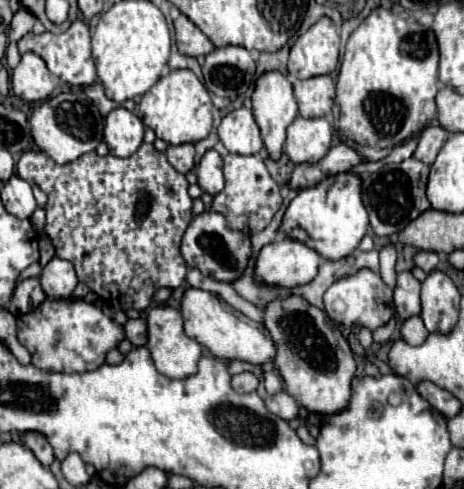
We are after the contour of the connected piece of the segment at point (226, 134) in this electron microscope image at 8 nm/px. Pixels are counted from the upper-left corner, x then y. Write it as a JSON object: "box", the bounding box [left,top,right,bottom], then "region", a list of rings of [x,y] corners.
{"box":[218,107,264,155],"region":[[[246,107],[230,111],[222,119],[218,135],[224,147],[236,155],[256,155],[264,147],[260,127],[256,125],[252,111]]]}

